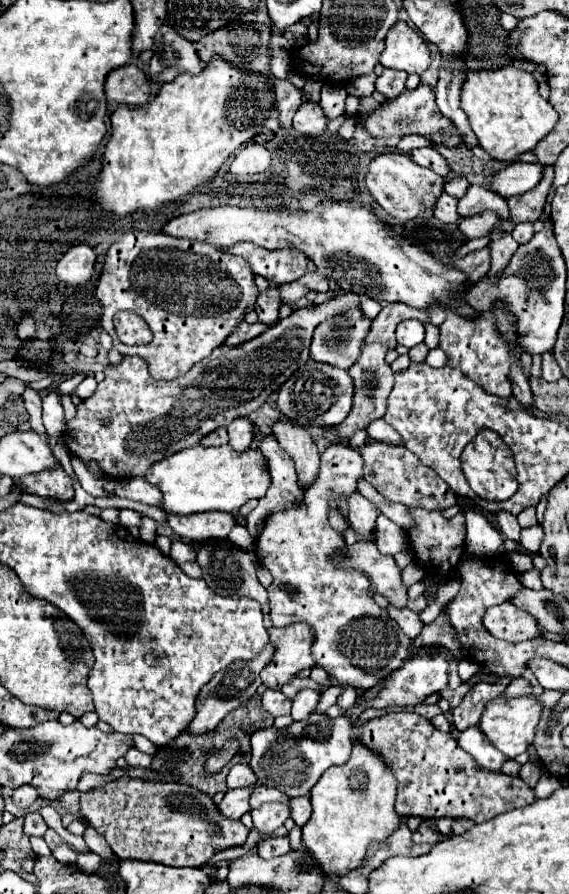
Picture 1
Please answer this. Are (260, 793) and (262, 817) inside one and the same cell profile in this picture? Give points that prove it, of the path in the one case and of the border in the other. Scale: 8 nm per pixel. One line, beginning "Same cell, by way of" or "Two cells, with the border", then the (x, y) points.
Two cells, with the border (252, 809), (258, 808), (259, 806), (262, 806), (266, 803), (279, 803), (290, 807)

